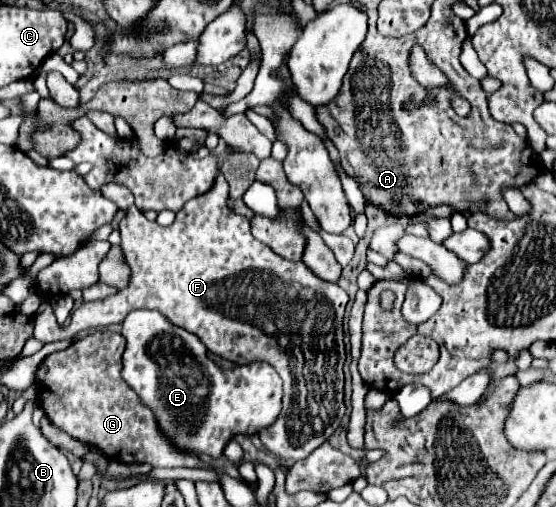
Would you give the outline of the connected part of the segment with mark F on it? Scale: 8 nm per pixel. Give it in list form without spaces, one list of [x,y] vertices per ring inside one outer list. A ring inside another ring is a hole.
[[[219,156],[219,178],[215,180],[215,186],[211,190],[207,190],[207,194],[201,194],[199,198],[193,198],[189,200],[179,212],[177,212],[177,218],[171,226],[163,228],[159,226],[157,222],[149,222],[135,206],[131,206],[127,210],[127,216],[121,220],[119,224],[119,232],[121,232],[121,248],[125,252],[125,260],[127,264],[131,266],[131,284],[113,294],[113,296],[107,296],[103,300],[97,300],[97,302],[91,302],[91,304],[81,304],[79,308],[73,311],[71,315],[71,322],[68,326],[63,327],[61,332],[56,332],[56,322],[53,313],[53,309],[50,303],[43,302],[40,304],[35,316],[34,333],[33,336],[44,344],[51,343],[57,340],[65,338],[71,338],[85,330],[85,328],[97,328],[97,326],[109,326],[109,324],[121,324],[125,320],[125,316],[131,312],[131,310],[137,310],[137,308],[149,308],[149,310],[159,310],[161,314],[165,314],[175,326],[181,326],[189,332],[193,332],[207,348],[209,354],[215,354],[215,356],[221,356],[223,360],[229,360],[237,366],[243,366],[243,364],[251,364],[253,360],[261,360],[261,362],[269,362],[281,376],[283,380],[283,408],[279,412],[279,418],[259,430],[259,438],[263,442],[263,446],[273,452],[275,456],[283,458],[283,460],[303,460],[307,458],[315,448],[319,448],[323,442],[327,442],[327,438],[341,426],[341,420],[347,412],[347,406],[343,402],[343,394],[345,394],[345,376],[343,376],[343,364],[345,364],[345,344],[343,344],[343,316],[345,316],[345,306],[349,302],[349,296],[343,288],[339,288],[337,284],[331,284],[331,282],[325,282],[321,278],[317,278],[303,262],[293,262],[293,260],[285,260],[281,256],[277,256],[269,246],[265,246],[263,242],[259,242],[257,238],[253,238],[251,234],[251,228],[249,228],[249,220],[231,212],[229,206],[227,206],[227,198],[229,198],[229,184],[227,180],[223,178],[221,174],[221,166],[223,166],[223,156]]]

